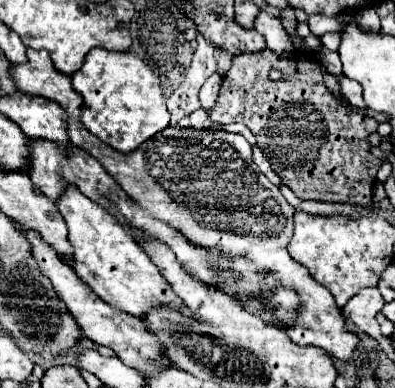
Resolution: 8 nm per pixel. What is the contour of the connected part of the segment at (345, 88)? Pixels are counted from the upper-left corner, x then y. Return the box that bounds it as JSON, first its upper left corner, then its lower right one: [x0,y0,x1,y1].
[340,77,368,109]

